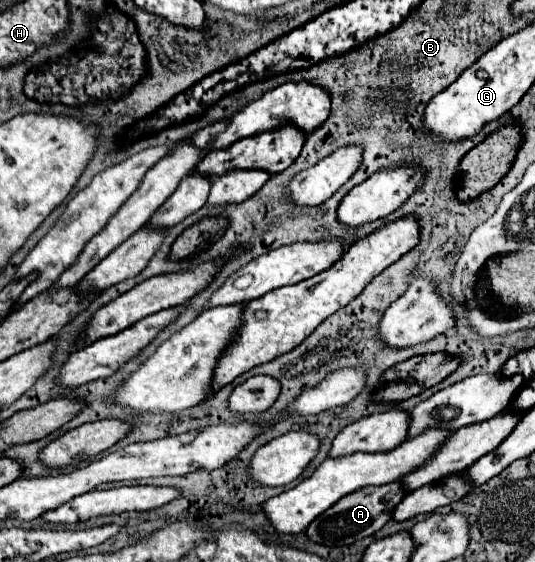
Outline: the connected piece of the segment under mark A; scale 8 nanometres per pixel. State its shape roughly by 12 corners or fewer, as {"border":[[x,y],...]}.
{"border":[[400,481],[362,487],[316,517],[316,543],[350,545],[392,519]]}

